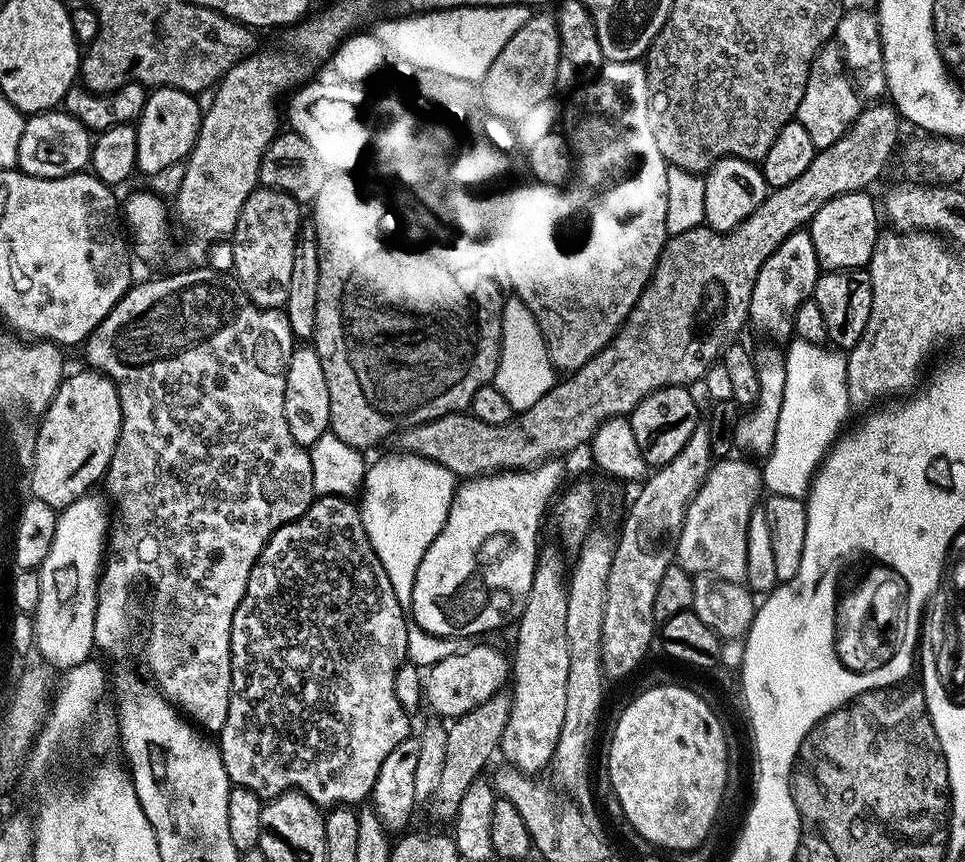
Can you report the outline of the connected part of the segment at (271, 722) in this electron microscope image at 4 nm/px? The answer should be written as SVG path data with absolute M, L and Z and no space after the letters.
M321 496L313 499L312 505L299 518L283 524L266 542L262 554L256 559L254 570L250 570L246 594L242 602L238 602L238 610L234 610L230 634L232 693L226 726L218 734L222 762L226 766L229 781L235 787L254 790L254 794L258 794L264 802L293 790L305 792L314 803L321 806L356 806L359 805L359 800L367 801L371 797L374 778L378 778L378 770L386 754L390 754L394 746L409 739L411 733L408 731L412 724L400 705L399 694L396 693L396 671L399 670L400 663L405 663L408 655L410 624L407 623L409 624L405 605L398 602L394 586L390 586L390 578L386 578L386 570L382 570L382 562L366 534L360 509L351 499L343 496Z

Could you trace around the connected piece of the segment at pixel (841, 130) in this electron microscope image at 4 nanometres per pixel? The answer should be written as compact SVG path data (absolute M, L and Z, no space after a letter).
M825 46L812 66L812 73L806 82L806 94L800 103L798 123L806 126L810 138L817 149L828 148L838 142L845 132L851 128L858 118L862 107L861 97L858 95L840 55L839 47Z

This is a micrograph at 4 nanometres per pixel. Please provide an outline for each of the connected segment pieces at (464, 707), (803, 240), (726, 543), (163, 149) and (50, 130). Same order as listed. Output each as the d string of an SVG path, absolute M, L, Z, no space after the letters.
M480 644L477 648L468 648L465 652L456 652L453 656L441 655L431 668L427 669L428 681L424 684L424 700L440 716L455 718L474 710L486 698L505 687L510 676L510 660L496 648Z
M811 231L795 232L764 264L764 269L758 274L758 282L754 282L754 294L750 294L750 310L748 311L751 327L754 326L762 335L769 336L772 339L769 341L791 341L796 330L796 311L815 293L816 283L821 274L822 269L818 262L818 254L814 250Z
M720 458L688 504L684 524L676 538L675 559L687 572L710 572L727 580L743 581L746 574L746 530L752 509L762 493L762 472L748 458Z
M158 88L148 93L148 101L136 121L138 138L138 158L136 167L142 173L161 172L170 166L187 161L189 152L196 145L196 136L200 133L202 104L195 95L177 88Z
M63 110L38 112L29 115L24 122L22 138L18 142L16 164L19 171L34 178L62 178L85 171L92 158L92 141L88 129L70 118Z

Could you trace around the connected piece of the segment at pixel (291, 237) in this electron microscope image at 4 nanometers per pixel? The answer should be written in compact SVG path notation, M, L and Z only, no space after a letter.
M257 187L251 192L238 214L236 231L230 237L230 245L233 252L234 275L240 279L244 292L249 301L258 308L283 309L286 302L286 294L290 290L290 274L294 271L294 254L296 253L296 241L301 239L300 232L300 208L301 201L296 200L287 192L279 188Z

